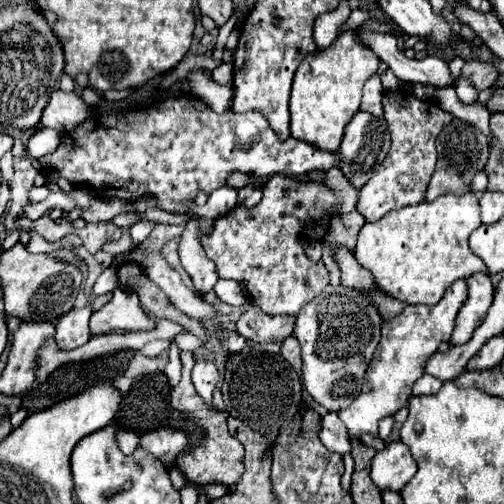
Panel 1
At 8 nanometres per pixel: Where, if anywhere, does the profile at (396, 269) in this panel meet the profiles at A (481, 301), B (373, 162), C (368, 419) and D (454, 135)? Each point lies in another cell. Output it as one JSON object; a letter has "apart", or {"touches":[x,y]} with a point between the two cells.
{"A":{"touches":[478,272]},"B":"apart","C":{"touches":[440,298]},"D":{"touches":[446,194]}}

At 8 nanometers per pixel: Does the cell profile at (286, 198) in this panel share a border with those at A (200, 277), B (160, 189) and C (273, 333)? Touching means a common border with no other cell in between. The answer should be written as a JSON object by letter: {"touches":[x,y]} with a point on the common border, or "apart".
{"A":{"touches":[207,255]},"B":{"touches":[280,174]},"C":{"touches":[272,314]}}

